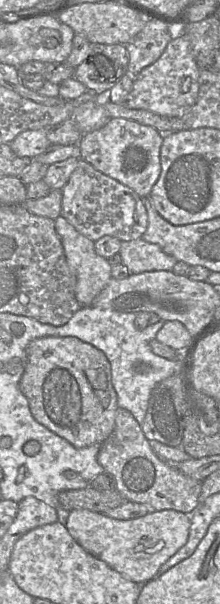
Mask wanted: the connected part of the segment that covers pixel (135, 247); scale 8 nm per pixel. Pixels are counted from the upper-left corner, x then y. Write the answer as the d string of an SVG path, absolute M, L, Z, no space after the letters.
M143 238L131 241L122 241L119 250L121 264L128 268L130 274L139 274L149 271L172 271L177 260L162 251L153 243Z

